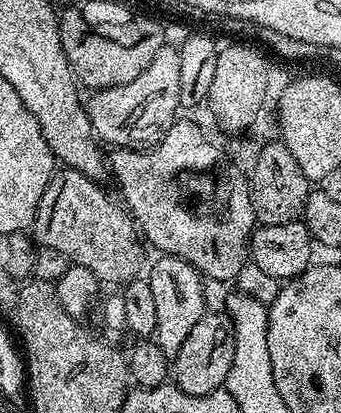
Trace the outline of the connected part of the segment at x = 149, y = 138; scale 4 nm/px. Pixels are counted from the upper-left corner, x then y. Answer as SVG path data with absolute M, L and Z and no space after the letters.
M164 46L153 54L153 62L125 86L95 90L86 97L89 122L104 145L146 150L163 141L163 135L176 123L179 107L181 58L178 47Z

